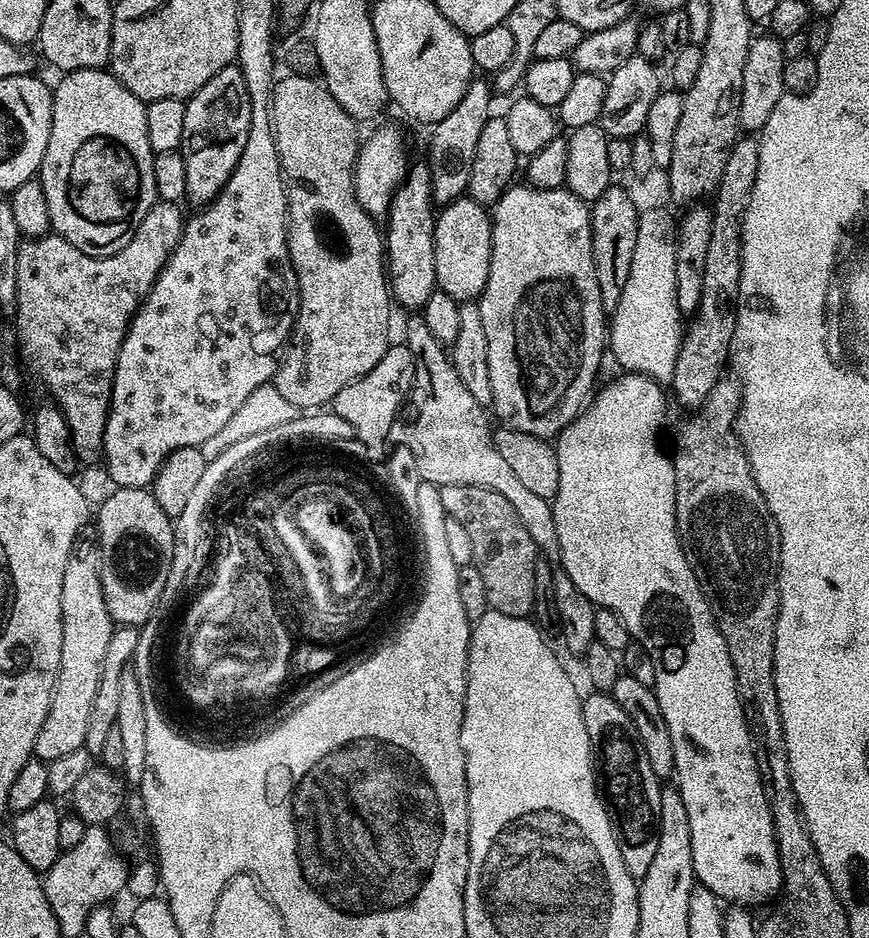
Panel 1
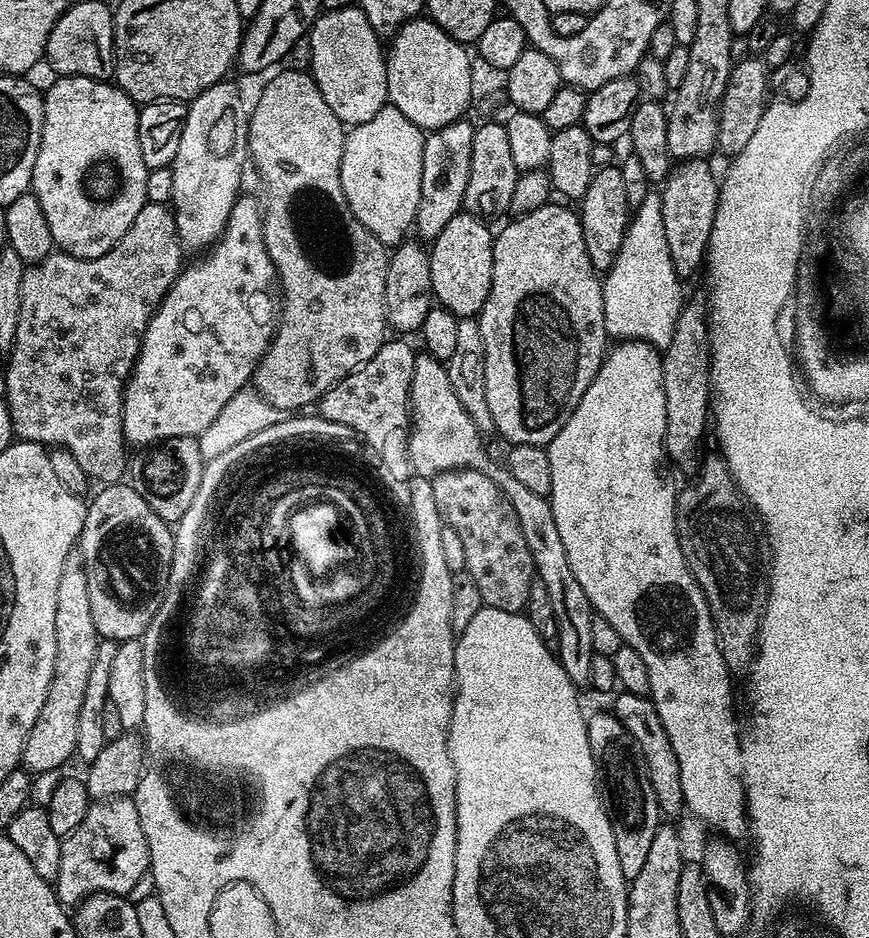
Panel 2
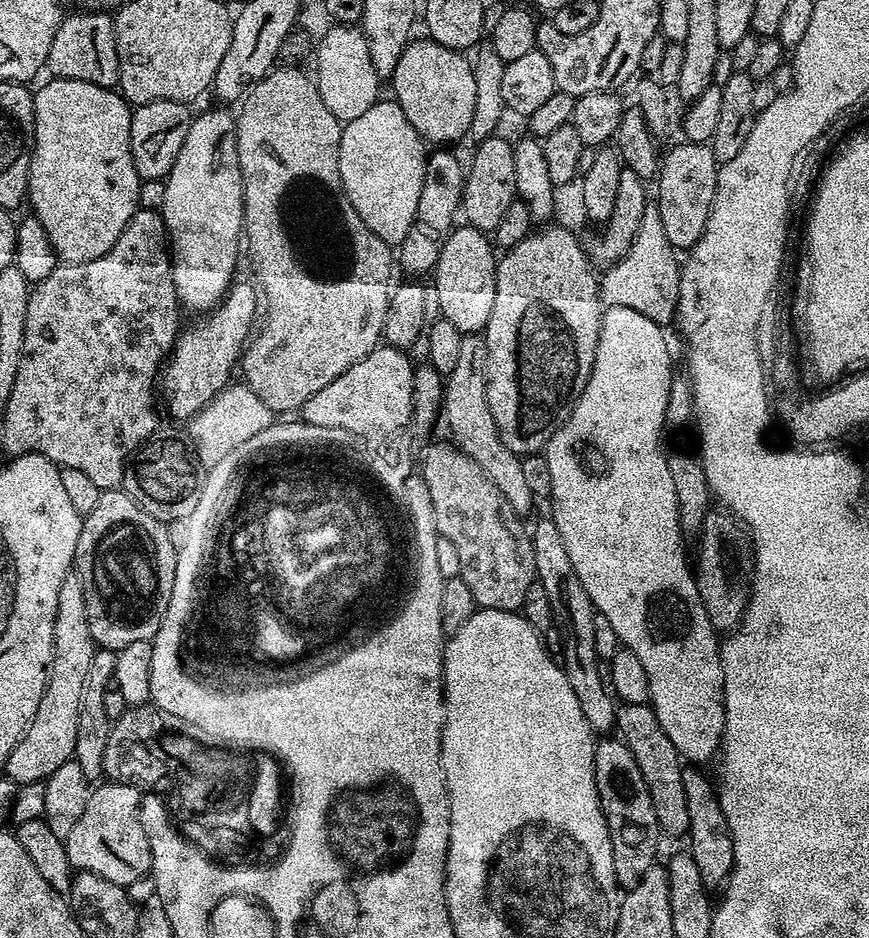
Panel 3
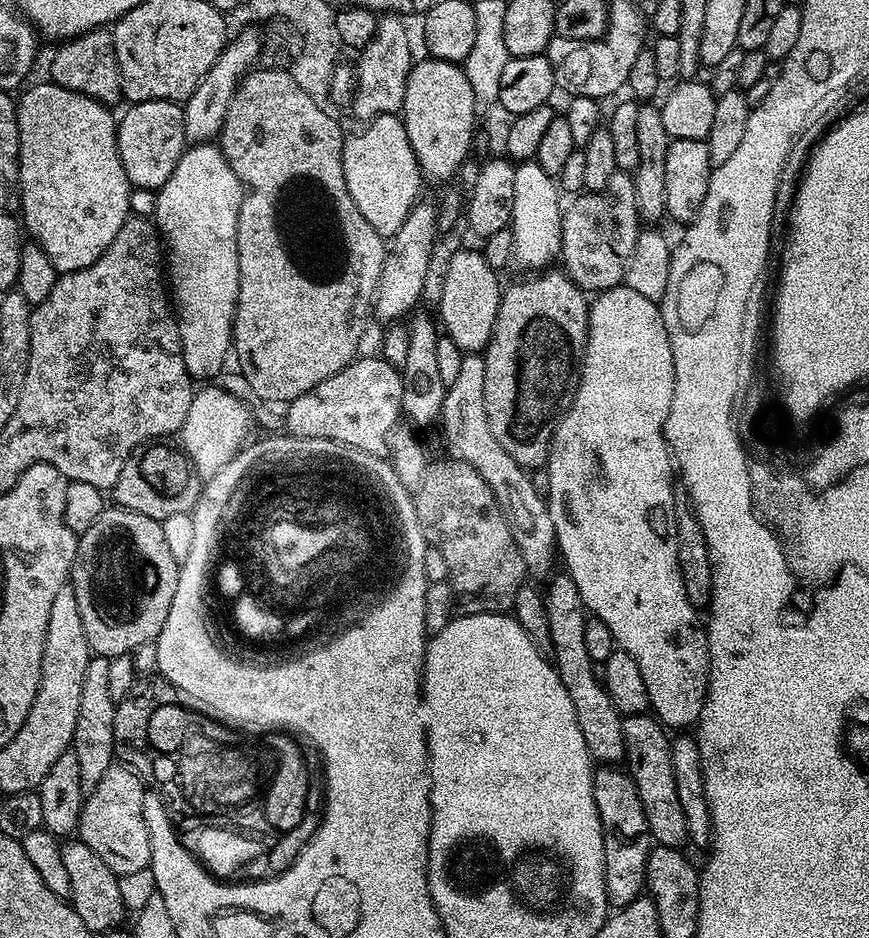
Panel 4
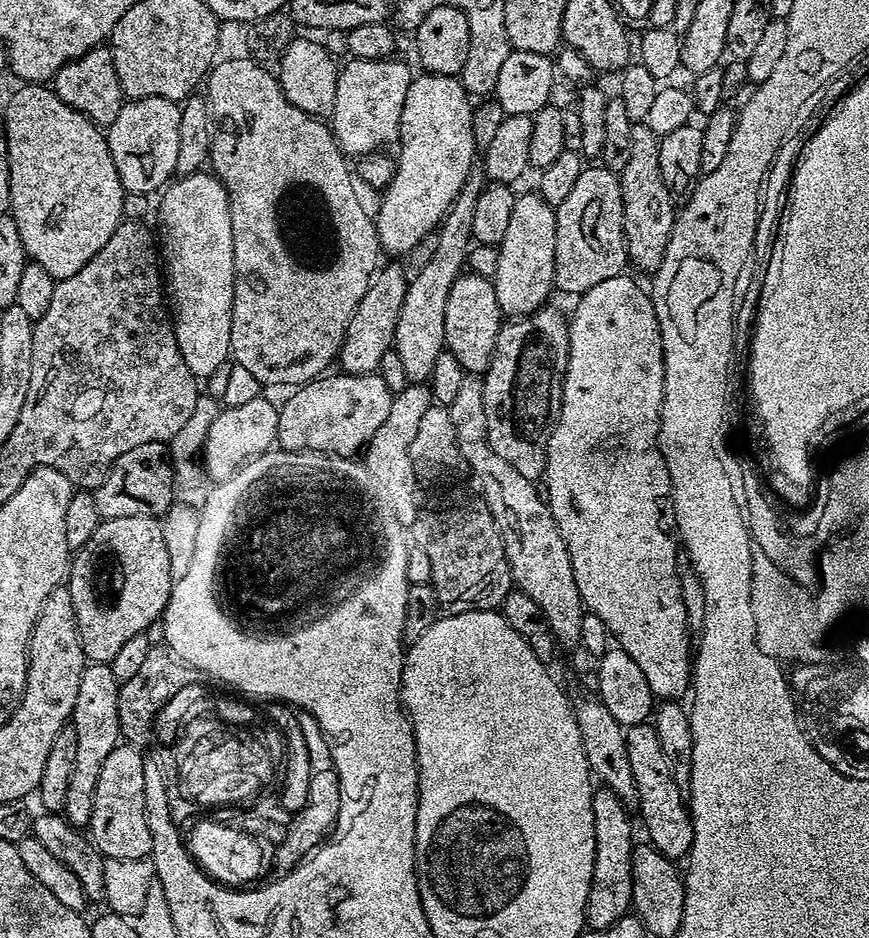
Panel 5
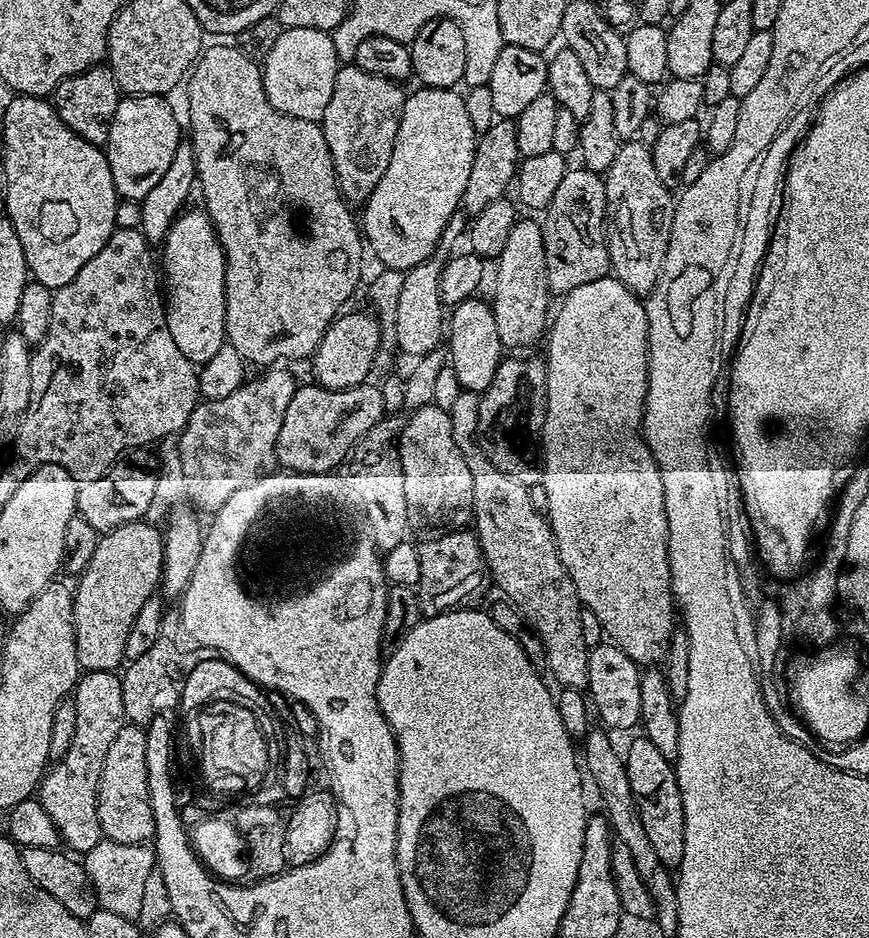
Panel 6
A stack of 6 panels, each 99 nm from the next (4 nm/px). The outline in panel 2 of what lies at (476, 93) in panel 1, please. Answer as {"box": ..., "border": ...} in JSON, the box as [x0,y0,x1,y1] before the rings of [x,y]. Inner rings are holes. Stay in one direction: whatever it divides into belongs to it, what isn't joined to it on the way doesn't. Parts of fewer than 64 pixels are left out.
{"box":[415,118,476,242],"border":[[[461,118],[441,128],[431,129],[424,137],[422,150],[421,201],[418,202],[415,233],[424,242],[431,242],[442,234],[442,226],[450,222],[464,206],[466,182],[470,182],[470,149],[474,146],[476,128]]]}

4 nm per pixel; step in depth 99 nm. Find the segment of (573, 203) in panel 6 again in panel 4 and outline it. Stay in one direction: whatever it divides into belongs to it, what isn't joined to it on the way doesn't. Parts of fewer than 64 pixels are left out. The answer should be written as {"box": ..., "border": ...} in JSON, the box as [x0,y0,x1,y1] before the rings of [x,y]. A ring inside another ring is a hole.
{"box":[560,170,642,294],"border":[[[617,170],[602,191],[587,191],[576,199],[569,209],[563,211],[560,255],[563,271],[588,294],[619,287],[625,281],[629,260],[642,231],[632,175]]]}

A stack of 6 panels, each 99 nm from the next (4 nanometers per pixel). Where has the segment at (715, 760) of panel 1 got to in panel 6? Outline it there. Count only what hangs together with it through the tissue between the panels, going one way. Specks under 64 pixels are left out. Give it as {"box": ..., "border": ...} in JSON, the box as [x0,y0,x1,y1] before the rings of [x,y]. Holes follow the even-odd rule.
{"box":[540,274,678,666],"border":[[[609,274],[602,279],[594,282],[588,282],[578,289],[570,290],[570,292],[563,297],[559,302],[560,309],[555,309],[554,315],[550,320],[550,327],[546,332],[546,341],[548,340],[548,356],[546,355],[546,363],[548,365],[548,377],[546,378],[546,418],[544,419],[544,428],[540,432],[542,441],[542,463],[544,466],[544,474],[542,481],[546,488],[546,502],[549,503],[549,508],[546,513],[546,519],[552,525],[552,537],[556,539],[556,549],[562,558],[562,562],[566,566],[566,570],[570,574],[570,578],[574,582],[574,586],[578,590],[578,598],[581,605],[587,611],[594,614],[594,618],[598,618],[598,622],[602,622],[602,630],[605,637],[611,643],[618,645],[619,648],[626,653],[634,663],[641,666],[656,666],[665,659],[668,646],[671,642],[671,636],[678,628],[678,609],[675,599],[672,595],[672,583],[670,582],[670,558],[668,557],[668,519],[666,518],[666,498],[662,490],[662,474],[658,470],[658,466],[654,462],[654,458],[648,449],[648,443],[644,441],[642,432],[642,425],[644,423],[644,403],[646,402],[646,390],[648,389],[648,319],[646,318],[646,310],[644,309],[645,301],[643,299],[633,296],[631,290],[626,286],[622,286],[622,282],[618,282],[616,277]]]}

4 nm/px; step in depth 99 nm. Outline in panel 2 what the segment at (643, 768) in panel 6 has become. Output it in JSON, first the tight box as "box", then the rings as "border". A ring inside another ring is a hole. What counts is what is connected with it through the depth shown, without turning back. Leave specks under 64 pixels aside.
{"box":[610,693,685,817],"border":[[[619,693],[620,697],[610,705],[611,711],[630,730],[640,747],[644,765],[650,778],[650,786],[654,786],[654,798],[658,798],[658,806],[665,817],[676,816],[685,811],[682,794],[682,773],[678,771],[678,758],[674,758],[674,746],[670,746],[670,738],[666,738],[666,726],[662,726],[662,718],[658,718],[658,710],[648,696]]]}

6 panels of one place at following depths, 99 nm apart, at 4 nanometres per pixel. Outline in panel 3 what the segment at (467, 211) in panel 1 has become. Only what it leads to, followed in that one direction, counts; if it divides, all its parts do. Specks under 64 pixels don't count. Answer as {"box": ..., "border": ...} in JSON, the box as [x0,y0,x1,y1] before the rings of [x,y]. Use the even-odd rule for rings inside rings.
{"box":[434,226,497,334],"border":[[[467,226],[453,227],[452,233],[446,238],[446,246],[442,246],[438,254],[434,269],[434,304],[440,307],[439,315],[446,322],[458,326],[460,332],[480,334],[490,322],[490,310],[494,310],[497,263],[493,241],[485,233]]]}

